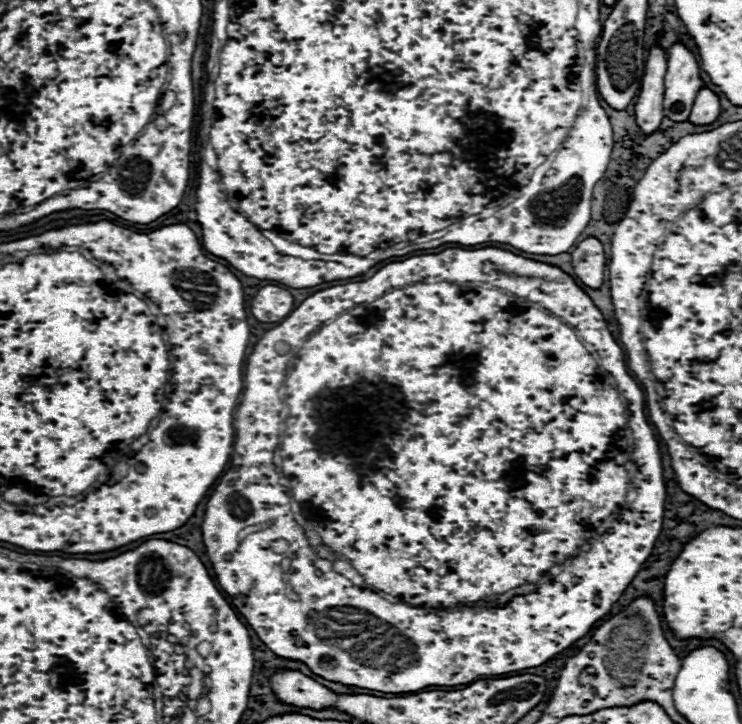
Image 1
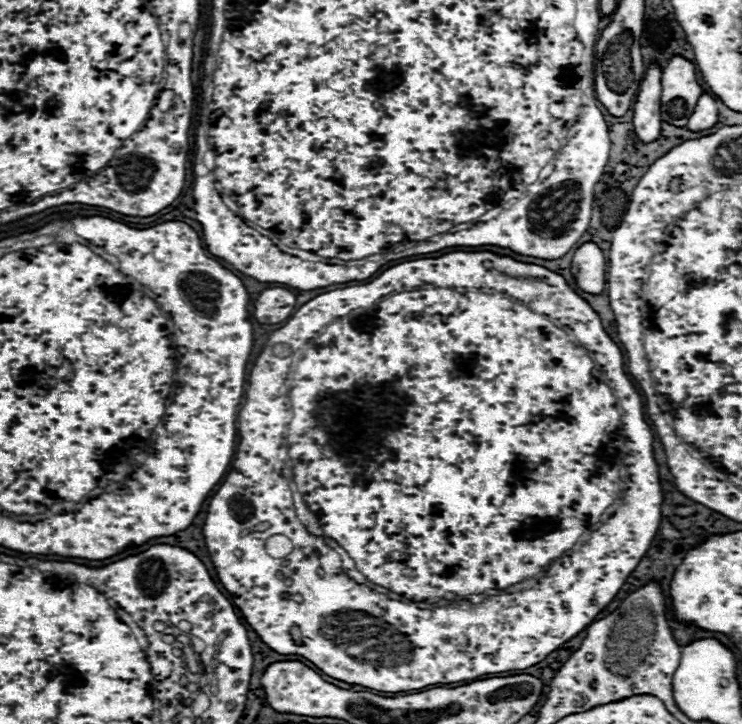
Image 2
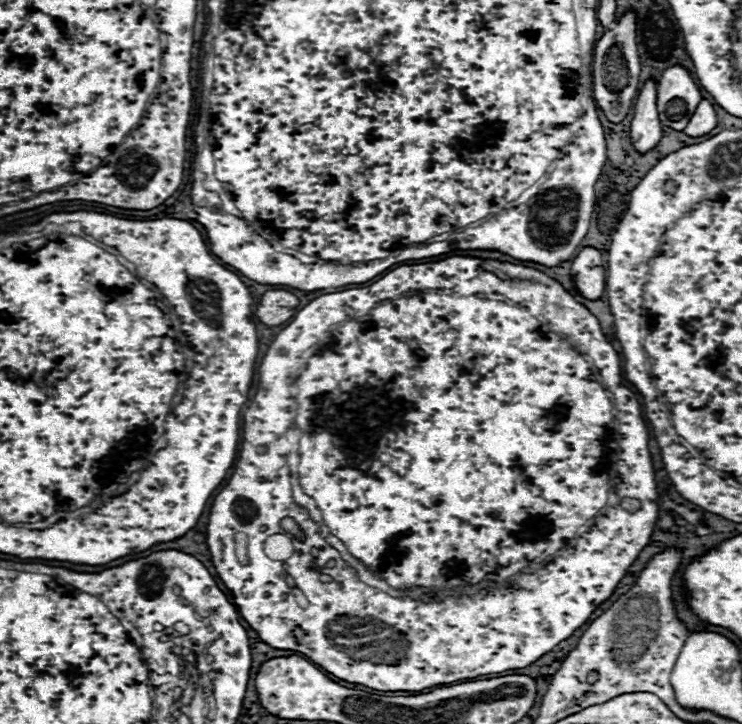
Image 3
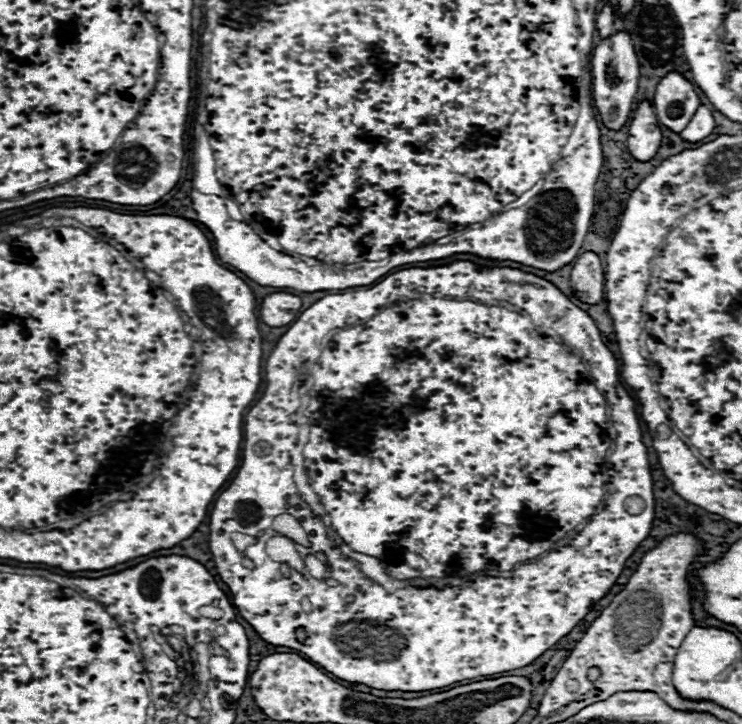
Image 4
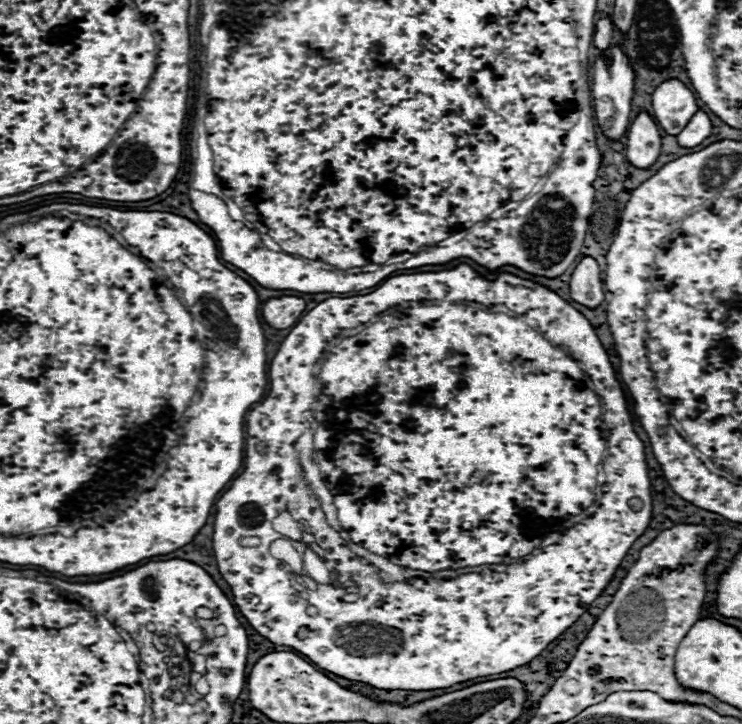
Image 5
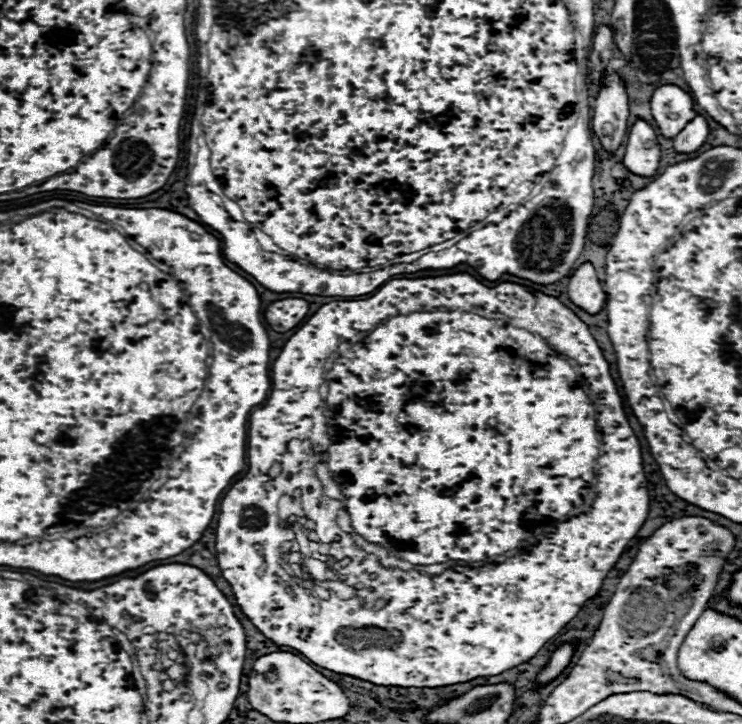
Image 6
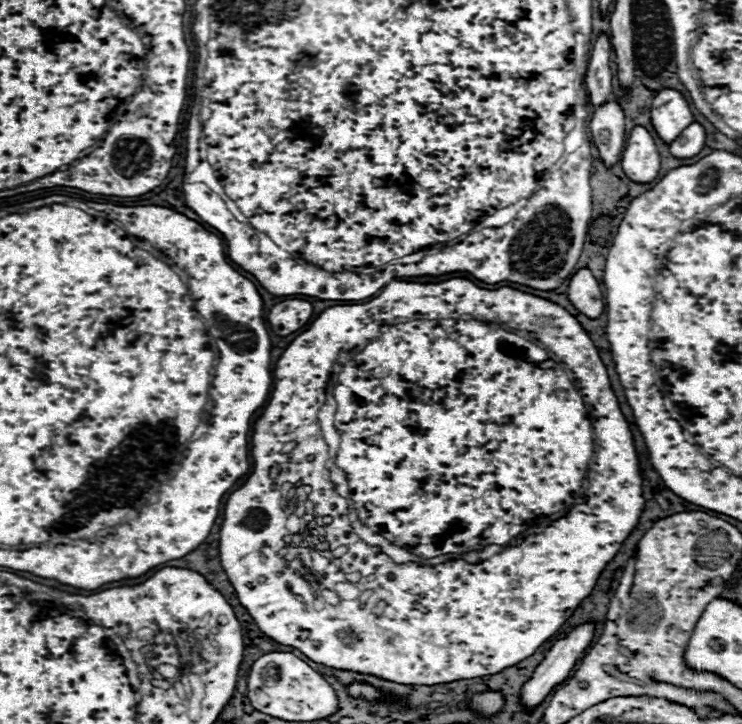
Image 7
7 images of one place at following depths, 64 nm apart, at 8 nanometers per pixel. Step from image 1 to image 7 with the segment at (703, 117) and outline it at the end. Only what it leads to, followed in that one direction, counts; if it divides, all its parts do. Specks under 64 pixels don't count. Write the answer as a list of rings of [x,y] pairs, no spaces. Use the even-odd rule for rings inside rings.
[[[692,122],[672,144],[670,144],[670,154],[674,158],[692,158],[704,148],[706,140],[706,130],[698,124]]]

